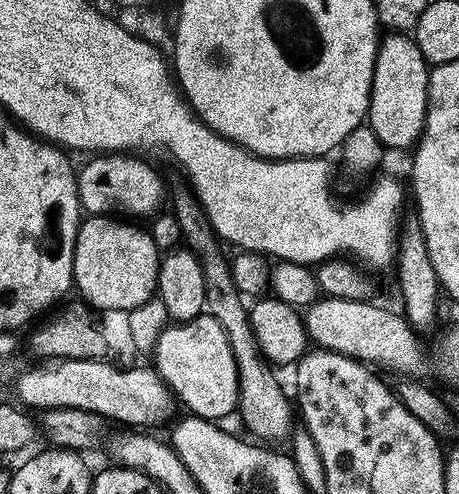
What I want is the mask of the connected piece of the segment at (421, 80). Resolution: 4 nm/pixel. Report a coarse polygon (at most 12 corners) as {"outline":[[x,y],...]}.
{"outline":[[410,34],[380,38],[366,122],[410,150],[426,121],[429,64]]}

